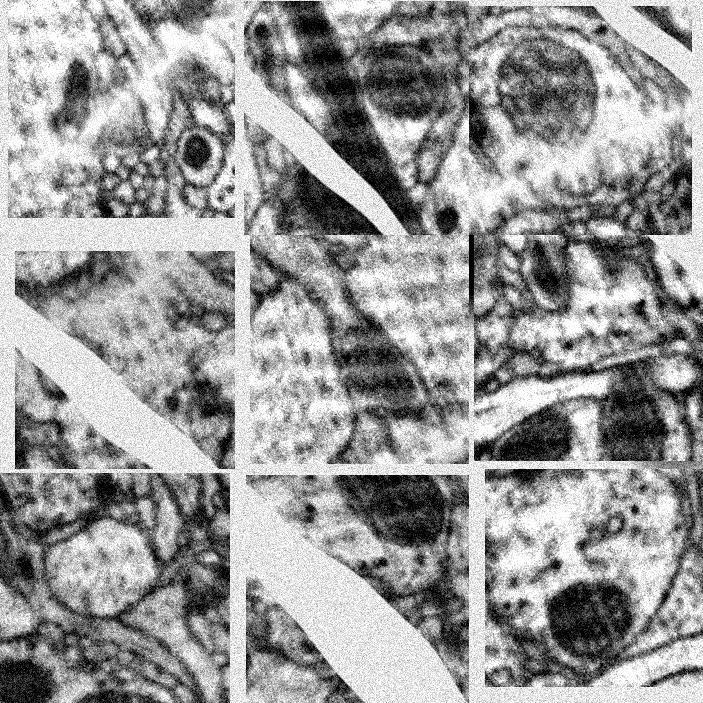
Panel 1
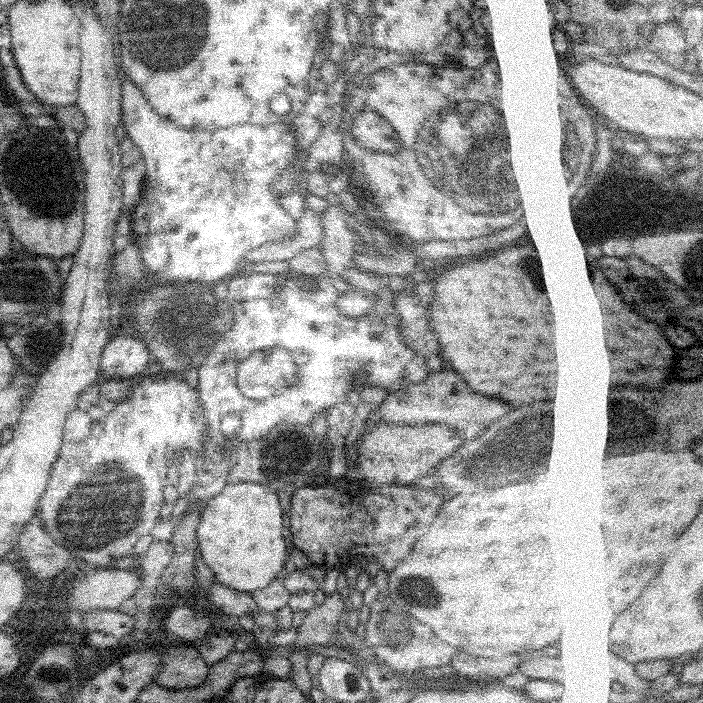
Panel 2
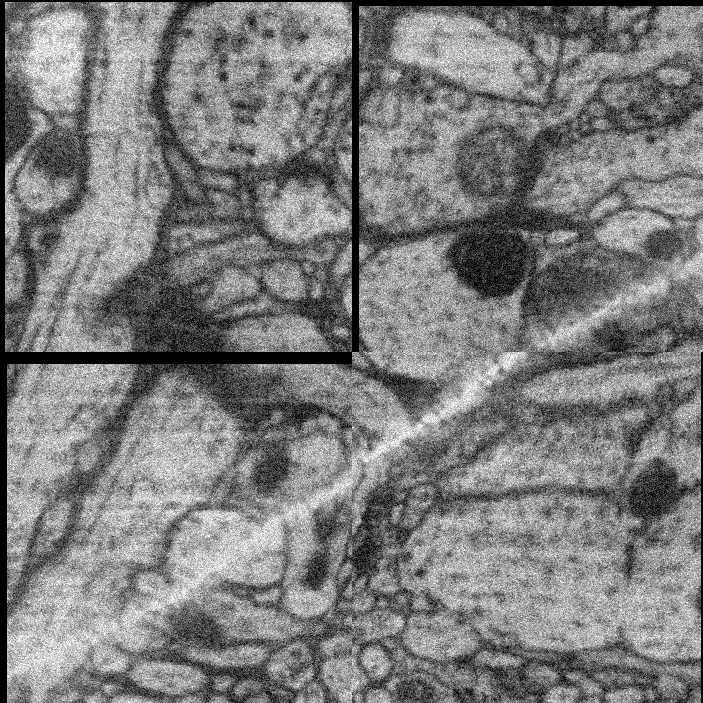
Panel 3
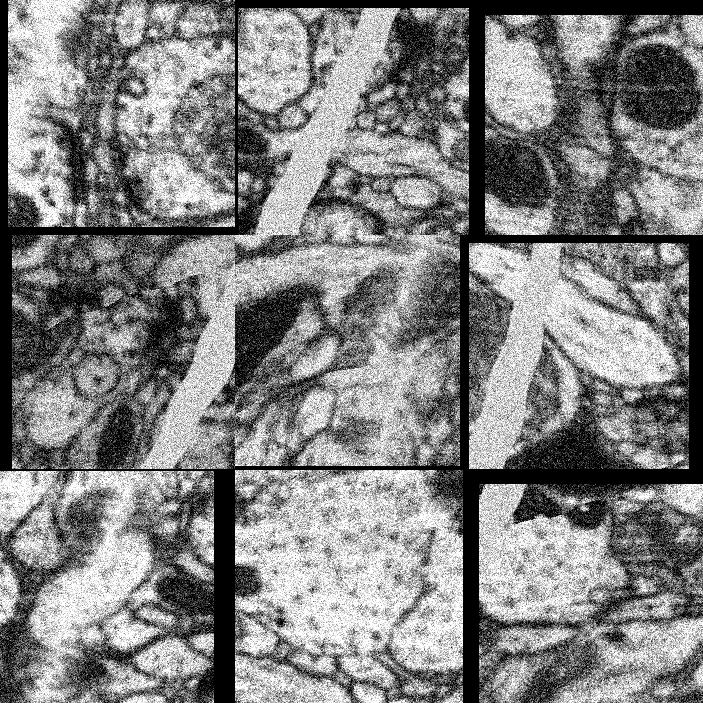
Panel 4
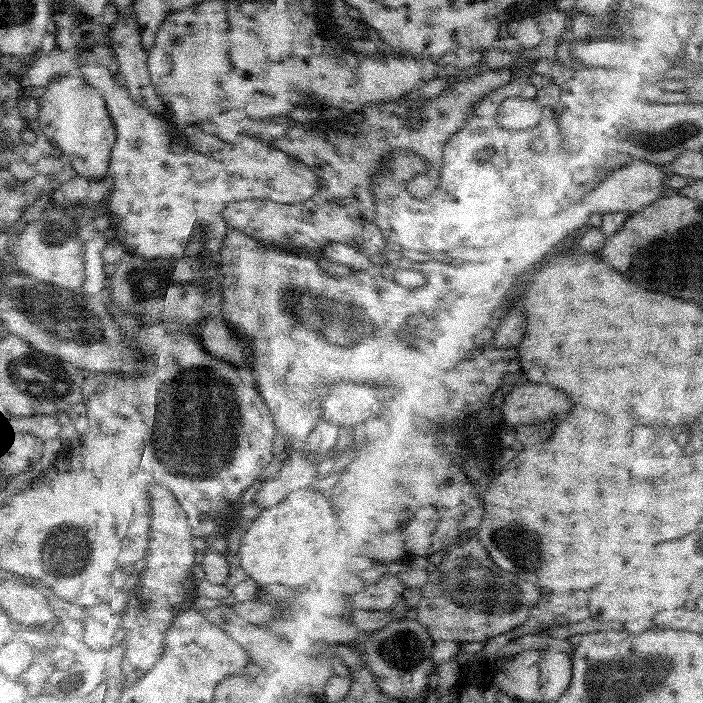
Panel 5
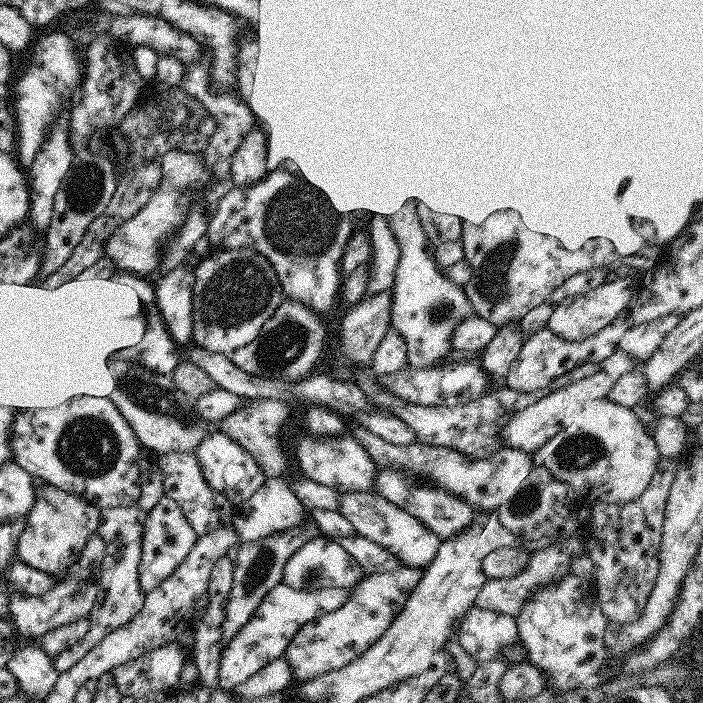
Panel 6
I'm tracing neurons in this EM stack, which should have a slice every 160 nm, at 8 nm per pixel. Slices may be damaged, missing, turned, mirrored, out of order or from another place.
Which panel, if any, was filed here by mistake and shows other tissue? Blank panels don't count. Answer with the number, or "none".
6

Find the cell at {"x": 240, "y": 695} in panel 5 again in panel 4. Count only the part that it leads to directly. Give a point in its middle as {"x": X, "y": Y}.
{"x": 170, "y": 657}

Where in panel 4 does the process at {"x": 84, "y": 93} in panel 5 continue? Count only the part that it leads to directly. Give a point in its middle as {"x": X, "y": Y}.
{"x": 511, "y": 80}

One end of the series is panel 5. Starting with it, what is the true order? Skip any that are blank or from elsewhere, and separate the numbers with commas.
5, 1, 2, 4, 3

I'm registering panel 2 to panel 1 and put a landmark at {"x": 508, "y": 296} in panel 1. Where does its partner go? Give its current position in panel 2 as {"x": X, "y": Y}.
{"x": 189, "y": 199}

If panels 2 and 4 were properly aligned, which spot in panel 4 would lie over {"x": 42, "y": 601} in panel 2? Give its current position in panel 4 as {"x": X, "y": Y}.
{"x": 27, "y": 613}

